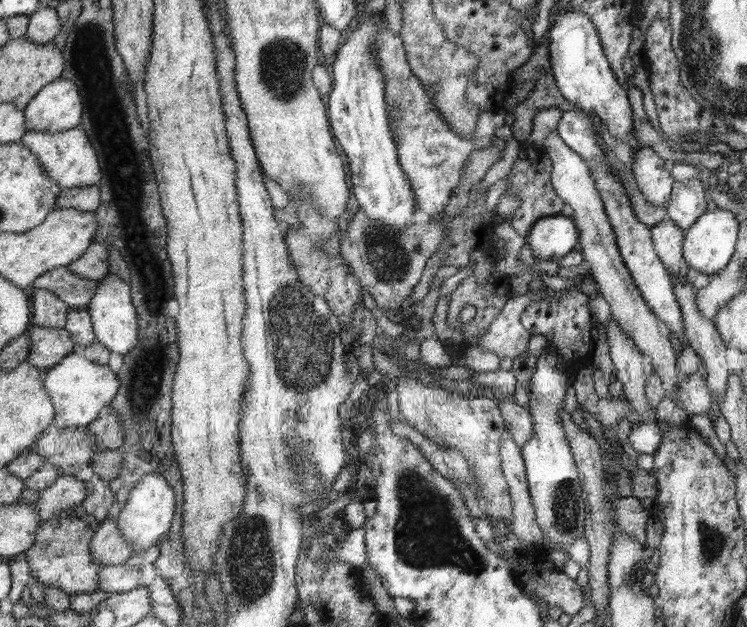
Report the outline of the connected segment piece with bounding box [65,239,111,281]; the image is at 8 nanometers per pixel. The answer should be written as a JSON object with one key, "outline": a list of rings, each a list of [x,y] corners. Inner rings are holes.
{"outline":[[[95,239],[87,250],[81,259],[68,264],[65,268],[80,278],[96,281],[104,279],[111,271],[109,249]]]}

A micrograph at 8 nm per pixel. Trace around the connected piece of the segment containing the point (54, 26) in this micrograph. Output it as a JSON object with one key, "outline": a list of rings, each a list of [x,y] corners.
{"outline":[[[41,8],[33,12],[29,17],[29,25],[25,35],[34,44],[50,43],[64,30],[56,9]]]}

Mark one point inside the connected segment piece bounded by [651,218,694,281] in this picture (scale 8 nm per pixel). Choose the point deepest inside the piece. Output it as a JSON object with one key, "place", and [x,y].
{"place":[668,238]}

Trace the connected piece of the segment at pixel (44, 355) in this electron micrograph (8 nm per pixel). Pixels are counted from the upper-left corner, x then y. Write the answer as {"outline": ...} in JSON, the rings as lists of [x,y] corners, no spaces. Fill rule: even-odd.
{"outline":[[[32,325],[29,334],[30,352],[26,361],[34,368],[49,369],[64,357],[76,352],[76,344],[65,328]]]}

